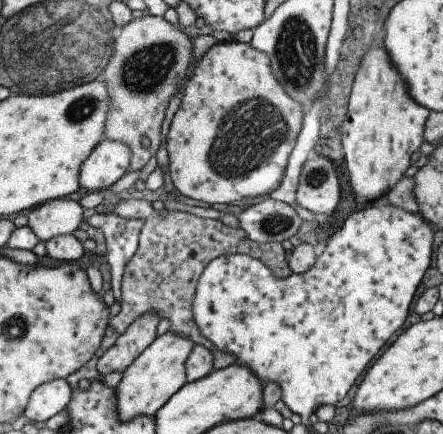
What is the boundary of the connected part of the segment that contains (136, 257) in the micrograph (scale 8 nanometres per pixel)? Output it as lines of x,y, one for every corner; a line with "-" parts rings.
123,196
115,206
113,213
122,219
142,219
143,226
138,234
138,247
127,265
120,282
121,311
111,317
103,335
98,352
96,352
83,367
69,375
64,381
71,390
77,389
81,379
93,382
99,373
96,369
97,359
113,346
113,343
127,327
141,315
154,314
158,320
169,321
168,333
188,338
193,344
201,345
209,351
212,358
212,370
228,367
233,363
233,357
220,353
211,343
208,343
197,330
191,318
190,304
200,274
209,261
226,254
246,254
251,259
261,261
275,275
275,278
288,277
288,261
285,261
283,247
278,242
257,244
250,241
240,228
231,229
215,219
201,219
189,213
154,211
144,201
130,201

